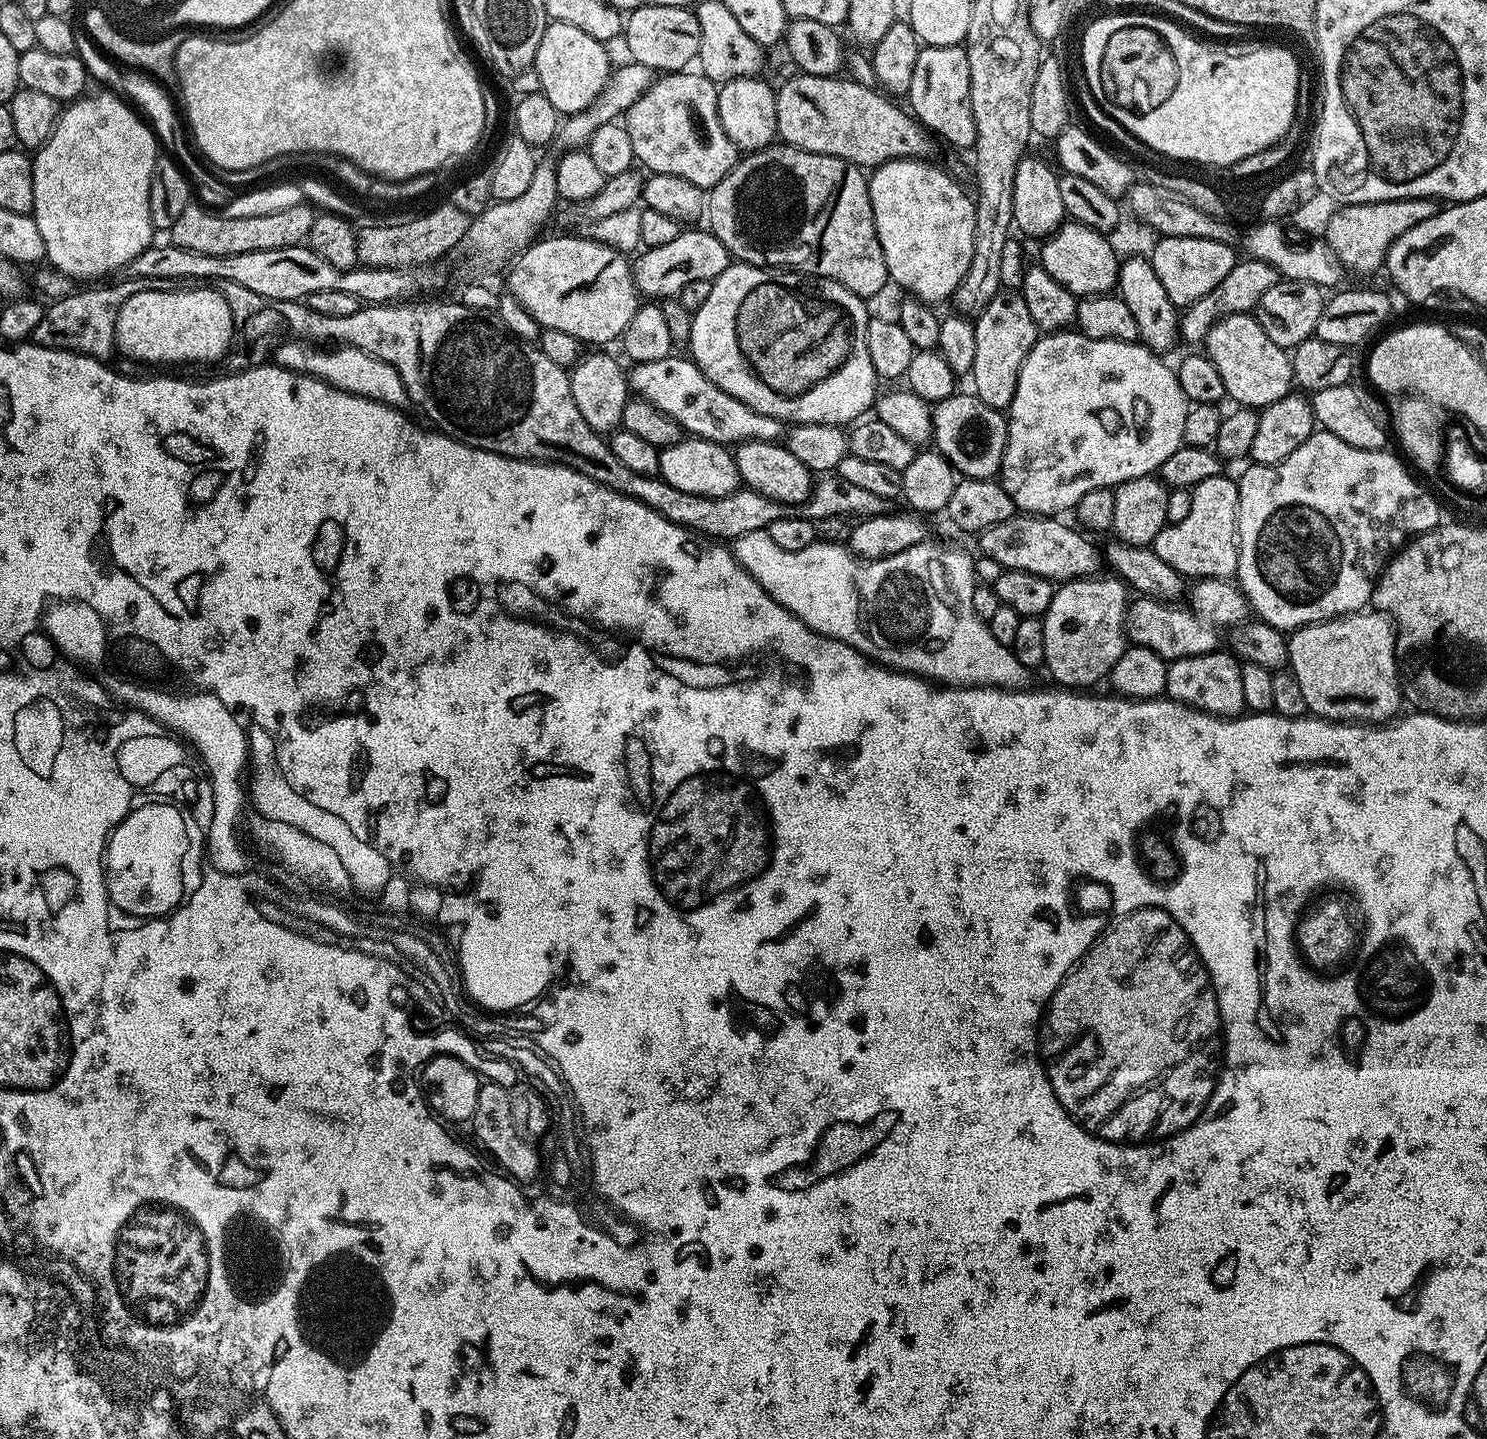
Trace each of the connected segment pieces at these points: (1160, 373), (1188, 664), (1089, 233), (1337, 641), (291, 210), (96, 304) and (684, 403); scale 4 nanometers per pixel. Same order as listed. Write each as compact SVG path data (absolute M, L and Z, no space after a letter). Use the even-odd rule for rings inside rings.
M1078 330L1056 331L1051 334L1044 334L1037 339L1030 354L1024 360L1022 370L1018 374L1018 386L1014 390L1014 398L1011 406L1006 410L1008 421L1008 441L1004 443L1004 457L1000 460L1000 471L998 482L1010 494L1010 498L1016 503L1021 513L1033 516L1055 517L1057 514L1064 514L1067 510L1075 509L1078 498L1090 490L1099 488L1115 489L1116 485L1126 482L1130 478L1142 478L1151 476L1158 468L1158 455L1156 456L1156 439L1163 434L1164 424L1167 420L1173 420L1177 429L1186 423L1186 414L1190 407L1190 401L1186 394L1182 394L1182 386L1178 386L1178 378L1171 367L1163 364L1157 353L1151 352L1143 344L1137 342L1122 342L1121 340L1095 340L1086 338Z
M1223 650L1207 652L1201 656L1191 656L1174 660L1168 664L1164 692L1167 699L1177 700L1209 716L1235 718L1245 711L1242 698L1242 674L1235 655ZM1228 655L1228 656L1227 656Z
M1065 222L1043 241L1038 264L1046 274L1072 292L1073 296L1103 296L1116 288L1116 276L1120 273L1121 261L1111 249L1107 235L1096 232L1090 226Z
M1368 611L1308 624L1287 637L1290 673L1297 680L1313 717L1329 722L1388 722L1397 715L1400 700L1402 704L1402 676L1398 671L1394 625L1379 611Z
M189 202L178 222L170 230L171 243L178 248L198 254L250 254L254 250L282 250L303 245L310 234L310 226L317 213L312 204L301 202L277 213L258 217L226 218L219 211L207 212L196 202Z
M132 276L120 280L117 284L108 284L105 288L88 286L85 292L73 290L61 300L51 301L42 314L42 322L32 331L31 339L41 348L57 348L63 352L76 352L80 356L89 356L95 360L111 361L114 356L115 320L120 307L134 294L157 287L157 280L145 276Z
M673 354L658 362L632 364L627 378L631 391L639 399L658 406L662 414L674 418L689 437L725 446L739 446L750 440L776 442L781 439L781 421L758 414L750 406L738 402L738 398L726 394L726 390L714 386L691 358L683 360L679 354Z

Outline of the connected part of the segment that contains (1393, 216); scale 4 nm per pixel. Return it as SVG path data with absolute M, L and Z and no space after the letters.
M1383 200L1373 204L1345 204L1337 207L1323 234L1328 248L1340 260L1341 269L1376 272L1385 267L1390 246L1406 230L1430 218L1438 210L1434 200Z

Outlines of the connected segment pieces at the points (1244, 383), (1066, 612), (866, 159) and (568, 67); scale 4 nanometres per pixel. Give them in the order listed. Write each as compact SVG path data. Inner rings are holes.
M1235 312L1232 316L1223 316L1209 329L1202 344L1208 347L1208 359L1218 366L1218 375L1222 377L1222 386L1229 401L1236 400L1232 402L1253 410L1263 410L1266 405L1278 402L1278 398L1293 391L1289 353L1270 339L1270 334L1262 330L1255 315Z
M1081 578L1061 583L1042 619L1046 630L1046 654L1043 667L1057 680L1057 685L1068 690L1084 690L1087 684L1096 684L1107 677L1122 658L1126 647L1126 588L1119 579Z
M795 74L776 93L776 130L779 139L807 152L837 156L872 170L888 160L924 160L932 152L932 140L927 128L915 116L899 108L883 91L836 76L806 76Z
M551 21L538 42L535 70L540 79L540 90L565 117L586 110L598 98L610 75L608 52L601 41L590 38L586 30L566 22Z

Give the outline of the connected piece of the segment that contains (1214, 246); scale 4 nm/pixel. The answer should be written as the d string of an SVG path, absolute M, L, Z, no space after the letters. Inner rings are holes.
M1160 236L1150 255L1154 274L1162 281L1162 287L1170 297L1170 302L1178 310L1190 307L1198 298L1206 298L1237 262L1235 247L1222 242L1208 241L1206 238Z

